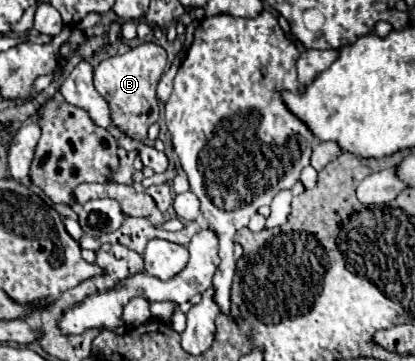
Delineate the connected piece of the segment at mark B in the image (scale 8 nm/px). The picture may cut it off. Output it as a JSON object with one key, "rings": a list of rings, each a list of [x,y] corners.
{"rings":[[[154,43],[138,45],[124,55],[106,57],[94,69],[94,87],[110,105],[110,119],[130,139],[146,141],[146,131],[158,121],[156,85],[166,69],[166,51]]]}

